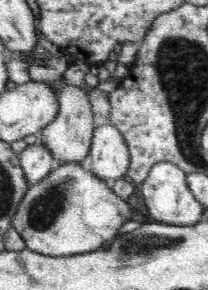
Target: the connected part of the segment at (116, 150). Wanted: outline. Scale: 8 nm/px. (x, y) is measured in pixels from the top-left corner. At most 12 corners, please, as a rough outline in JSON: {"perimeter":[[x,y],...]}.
{"perimeter":[[113,123],[98,125],[82,163],[107,184],[127,176],[130,150]]}

